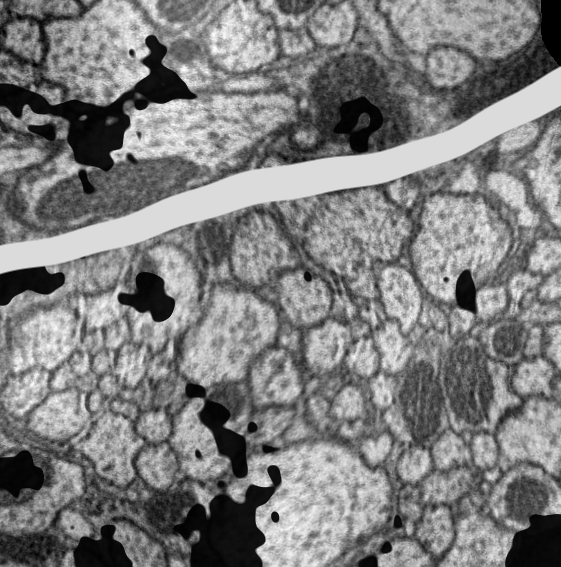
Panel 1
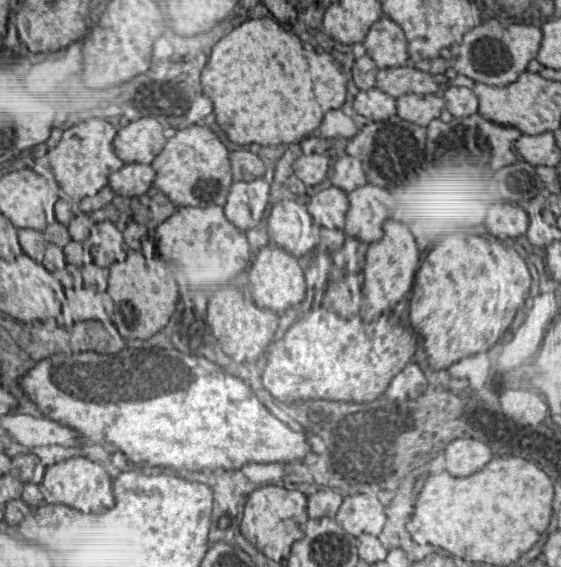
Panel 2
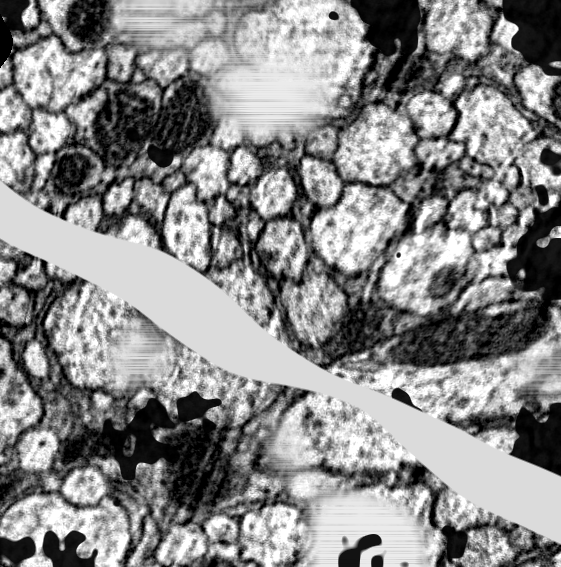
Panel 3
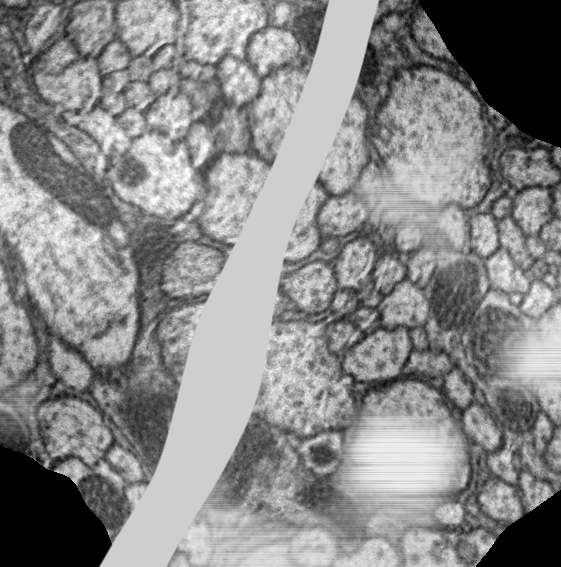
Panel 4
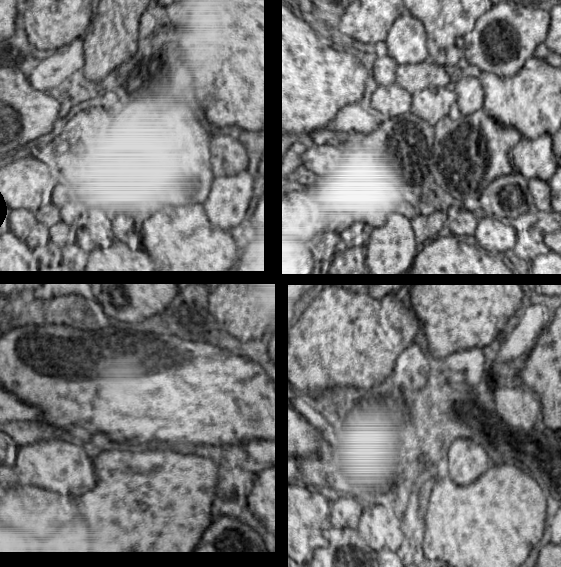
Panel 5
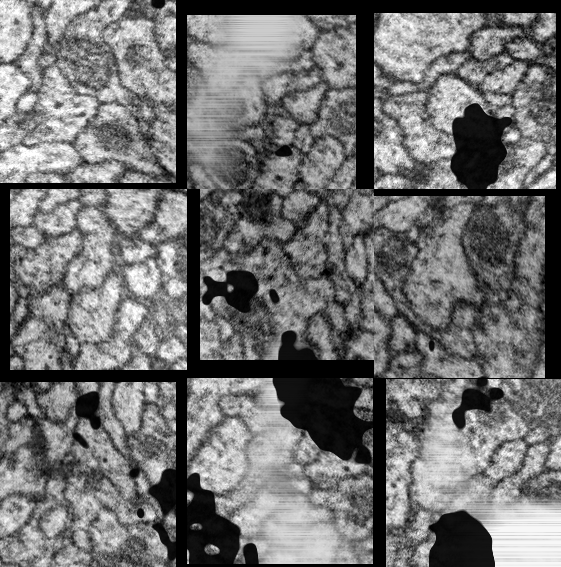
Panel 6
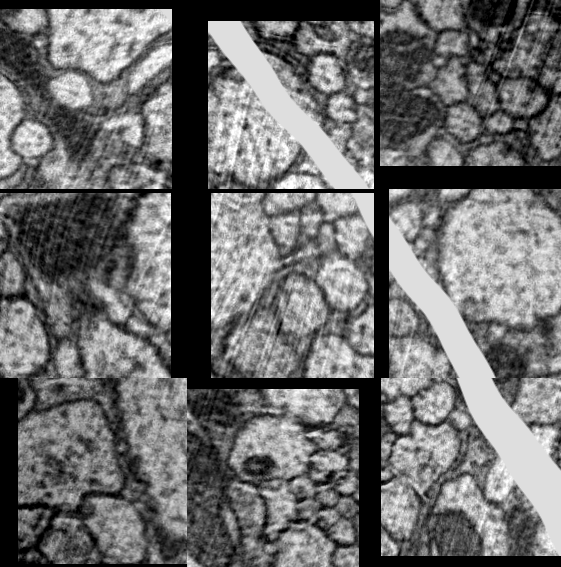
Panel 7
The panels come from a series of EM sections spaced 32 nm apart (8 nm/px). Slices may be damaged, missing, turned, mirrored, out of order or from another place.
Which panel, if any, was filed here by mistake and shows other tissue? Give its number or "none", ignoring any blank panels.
6

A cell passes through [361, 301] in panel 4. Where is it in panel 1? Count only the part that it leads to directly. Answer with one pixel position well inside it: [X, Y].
[358, 327]

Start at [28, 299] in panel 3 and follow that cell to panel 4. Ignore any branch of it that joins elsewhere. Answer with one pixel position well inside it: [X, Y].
[501, 502]

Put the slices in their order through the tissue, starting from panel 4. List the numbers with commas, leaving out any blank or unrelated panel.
4, 3, 7, 5, 2, 1

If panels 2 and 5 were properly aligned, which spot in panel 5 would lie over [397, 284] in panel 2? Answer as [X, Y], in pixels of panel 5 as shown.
[397, 262]

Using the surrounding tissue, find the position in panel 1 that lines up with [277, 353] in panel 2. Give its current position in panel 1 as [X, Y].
[294, 229]

